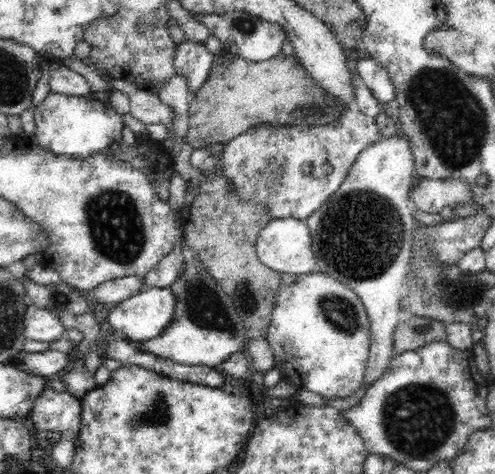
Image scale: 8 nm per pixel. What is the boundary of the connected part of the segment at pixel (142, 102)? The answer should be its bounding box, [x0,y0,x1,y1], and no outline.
[112,78,174,129]

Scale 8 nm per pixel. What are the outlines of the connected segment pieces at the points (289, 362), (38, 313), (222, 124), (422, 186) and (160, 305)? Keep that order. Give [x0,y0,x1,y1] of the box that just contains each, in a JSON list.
[[264,274,371,400],[24,304,66,342],[182,51,344,149],[411,178,469,214],[105,287,176,342]]

